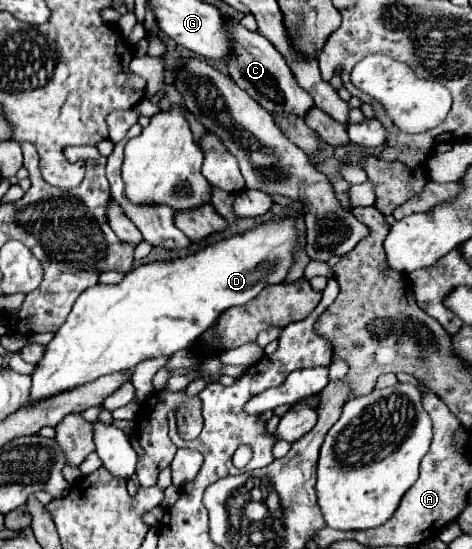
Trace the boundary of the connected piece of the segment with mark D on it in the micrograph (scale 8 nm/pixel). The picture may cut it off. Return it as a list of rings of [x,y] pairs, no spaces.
[[[284,217],[246,235],[212,243],[184,259],[140,265],[118,285],[88,287],[36,363],[28,405],[102,375],[134,369],[144,359],[170,357],[180,349],[190,349],[226,309],[248,303],[266,285],[282,283],[294,263],[294,247],[296,221]]]

